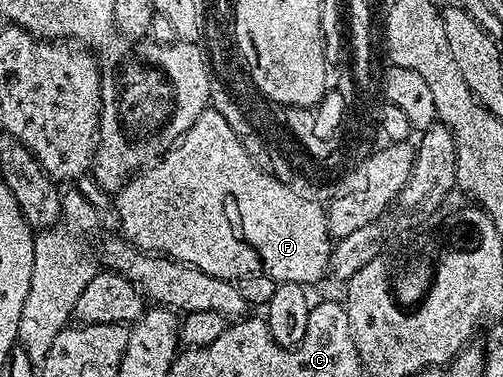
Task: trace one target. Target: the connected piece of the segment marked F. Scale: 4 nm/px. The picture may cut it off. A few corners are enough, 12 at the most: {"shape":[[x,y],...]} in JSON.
{"shape":[[214,109],[113,199],[142,251],[232,281],[328,274],[324,204]]}

